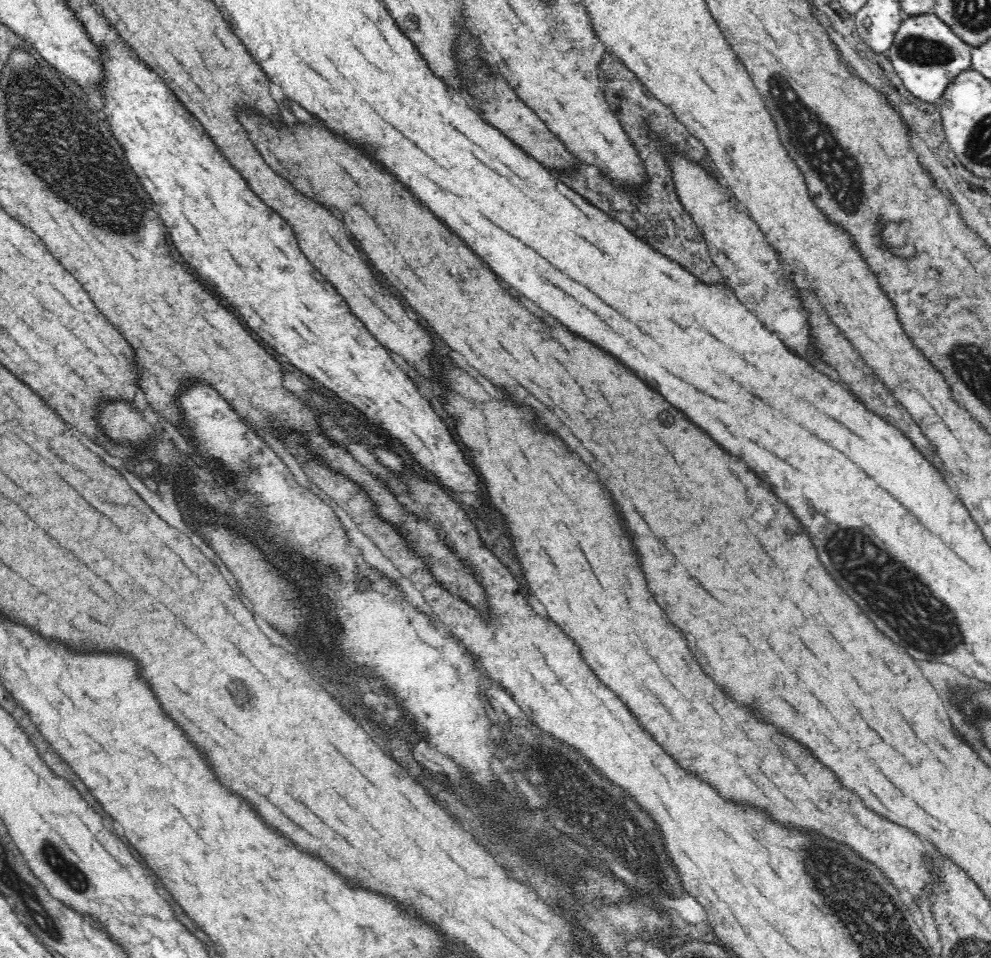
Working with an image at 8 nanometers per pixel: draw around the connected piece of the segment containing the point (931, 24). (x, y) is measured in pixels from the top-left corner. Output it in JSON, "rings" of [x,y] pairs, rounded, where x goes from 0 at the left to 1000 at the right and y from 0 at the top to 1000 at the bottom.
{"rings":[[[938,13],[912,18],[894,58],[898,61],[902,73],[912,86],[912,90],[924,102],[945,108],[965,79],[981,72],[981,51],[968,38],[965,38],[965,34],[949,21],[949,18]]]}

